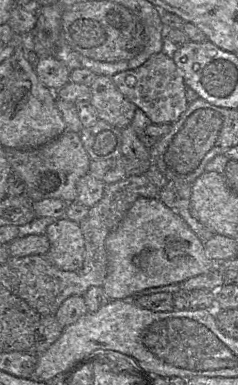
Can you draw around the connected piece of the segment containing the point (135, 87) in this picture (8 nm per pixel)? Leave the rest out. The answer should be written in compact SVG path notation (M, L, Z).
M170 51L152 55L141 66L113 75L113 83L154 124L172 124L186 111L188 101L184 78L177 68Z

